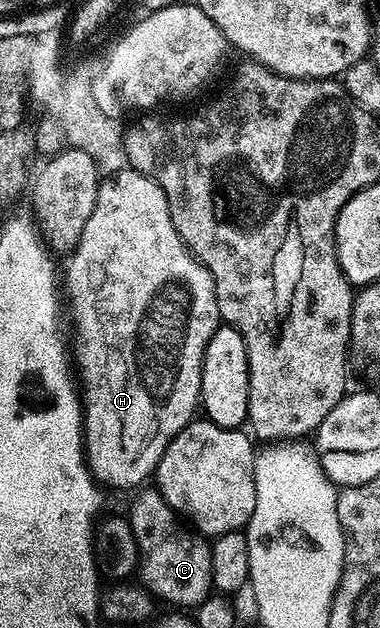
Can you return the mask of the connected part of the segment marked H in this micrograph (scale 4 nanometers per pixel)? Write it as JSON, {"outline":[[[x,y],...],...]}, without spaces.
{"outline":[[[126,168],[126,169],[123,169],[123,170],[121,170],[121,171],[119,171],[119,172],[118,172],[118,173],[117,173],[117,174],[115,174],[115,175],[113,175],[113,177],[106,177],[106,178],[105,178],[105,179],[104,179],[104,181],[102,181],[102,182],[101,182],[101,183],[100,183],[100,185],[98,185],[98,188],[97,188],[97,199],[96,199],[96,200],[95,200],[95,208],[94,208],[94,209],[93,209],[93,211],[92,211],[92,212],[91,212],[91,216],[90,216],[90,217],[89,217],[89,219],[88,219],[88,220],[87,220],[87,224],[86,224],[86,225],[85,225],[85,227],[84,227],[84,228],[83,228],[83,232],[82,232],[82,233],[81,233],[81,239],[80,239],[80,240],[79,240],[79,244],[78,244],[78,245],[77,245],[77,249],[76,249],[76,250],[74,250],[74,251],[72,251],[72,254],[71,254],[71,257],[70,257],[70,258],[69,258],[69,259],[68,259],[68,261],[69,261],[69,260],[70,260],[70,262],[69,262],[69,268],[68,268],[68,269],[67,269],[67,270],[66,270],[66,272],[65,272],[65,282],[64,282],[64,278],[63,278],[63,294],[64,294],[64,297],[65,297],[65,294],[66,294],[66,296],[67,296],[67,297],[69,297],[69,314],[70,314],[70,316],[71,316],[71,317],[73,317],[73,330],[74,330],[74,332],[75,332],[75,333],[77,333],[77,335],[75,335],[75,336],[74,336],[74,338],[73,338],[73,346],[72,346],[72,342],[71,342],[71,358],[72,358],[72,361],[73,361],[73,362],[74,362],[74,363],[75,363],[75,374],[76,374],[76,377],[77,377],[77,378],[78,378],[78,379],[79,379],[79,397],[80,397],[80,399],[81,399],[81,401],[82,401],[82,403],[83,403],[83,449],[84,449],[84,451],[85,451],[85,456],[86,456],[86,459],[87,459],[87,465],[88,465],[88,467],[89,467],[89,469],[90,469],[90,471],[91,471],[91,473],[92,473],[92,475],[93,475],[93,477],[94,477],[94,479],[96,479],[96,481],[97,481],[97,482],[98,482],[98,483],[100,483],[100,485],[101,485],[101,486],[102,486],[102,487],[105,487],[105,486],[119,486],[119,487],[120,487],[120,488],[121,488],[121,489],[123,489],[123,490],[125,490],[125,489],[127,489],[127,488],[128,488],[128,486],[137,486],[137,485],[138,485],[138,486],[137,486],[137,487],[140,487],[140,486],[141,486],[141,485],[142,485],[142,484],[145,484],[145,483],[141,483],[141,484],[140,484],[140,482],[145,482],[145,481],[147,481],[147,480],[148,480],[148,478],[149,478],[149,481],[150,481],[150,479],[152,479],[152,478],[153,478],[153,477],[154,477],[154,474],[155,474],[155,471],[156,471],[156,469],[157,469],[157,465],[158,465],[158,464],[159,464],[159,460],[160,460],[160,459],[161,459],[161,457],[162,457],[162,456],[163,456],[163,452],[164,452],[164,451],[165,451],[165,449],[166,449],[166,448],[167,448],[167,444],[171,444],[171,440],[172,440],[172,439],[173,439],[173,437],[174,437],[174,436],[176,436],[176,434],[177,434],[177,433],[178,433],[178,432],[179,432],[179,431],[181,431],[181,429],[182,429],[182,428],[183,428],[183,427],[184,427],[184,426],[185,426],[185,425],[186,425],[186,424],[188,424],[188,423],[189,423],[189,422],[191,422],[191,421],[194,421],[194,418],[195,418],[195,415],[196,415],[196,414],[193,414],[193,413],[195,413],[195,412],[196,412],[196,413],[198,413],[198,410],[199,410],[199,403],[200,403],[200,400],[201,400],[201,373],[202,373],[202,372],[203,372],[203,356],[204,356],[204,355],[205,355],[205,349],[206,349],[206,348],[207,348],[207,344],[208,344],[208,343],[209,343],[209,341],[210,341],[210,340],[211,340],[211,336],[212,336],[212,335],[213,335],[213,333],[214,333],[214,332],[215,332],[215,331],[217,331],[217,328],[218,328],[218,325],[219,325],[219,323],[220,323],[220,322],[221,322],[221,313],[219,313],[219,311],[218,311],[218,310],[217,310],[217,297],[216,297],[216,296],[215,296],[215,284],[214,284],[214,283],[213,283],[213,277],[212,277],[212,276],[211,276],[211,272],[207,272],[207,268],[206,268],[206,267],[205,267],[205,265],[203,265],[203,263],[201,263],[201,261],[199,261],[199,260],[198,260],[198,258],[196,258],[196,256],[194,256],[194,255],[193,255],[193,254],[192,254],[192,252],[191,252],[191,251],[190,251],[190,250],[188,250],[188,248],[187,248],[187,247],[186,247],[186,246],[185,246],[185,245],[184,245],[184,244],[183,244],[183,240],[182,240],[182,239],[181,239],[181,237],[180,237],[180,236],[179,236],[179,232],[175,232],[175,224],[171,224],[171,212],[170,212],[170,211],[169,211],[169,209],[168,209],[168,208],[167,208],[167,196],[166,196],[166,195],[165,195],[165,193],[164,193],[164,192],[163,192],[163,188],[159,188],[159,184],[155,184],[155,180],[151,180],[151,179],[150,179],[150,178],[149,178],[149,177],[147,177],[147,175],[145,175],[145,174],[140,174],[140,172],[138,172],[138,171],[137,171],[137,170],[134,170],[134,169],[132,169],[132,168]]]}

